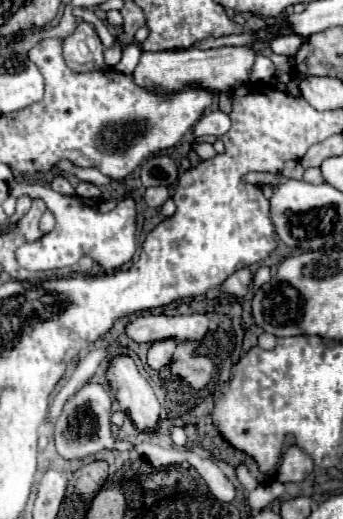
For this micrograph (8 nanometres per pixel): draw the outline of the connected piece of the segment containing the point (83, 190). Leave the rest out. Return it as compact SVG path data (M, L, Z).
M80 181L78 187L76 187L76 195L80 195L80 197L100 197L102 193L100 193L100 189L96 185Z

